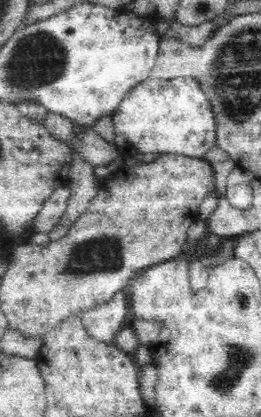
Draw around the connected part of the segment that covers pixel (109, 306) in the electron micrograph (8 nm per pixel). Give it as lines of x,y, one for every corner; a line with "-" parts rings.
119,290
106,304
86,310
81,320
94,340
112,343
115,336
123,329
130,300
126,290

